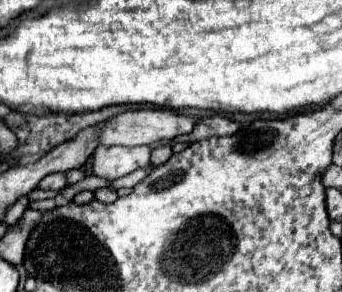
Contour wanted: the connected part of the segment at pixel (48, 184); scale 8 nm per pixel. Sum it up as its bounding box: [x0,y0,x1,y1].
[38,174,68,192]

